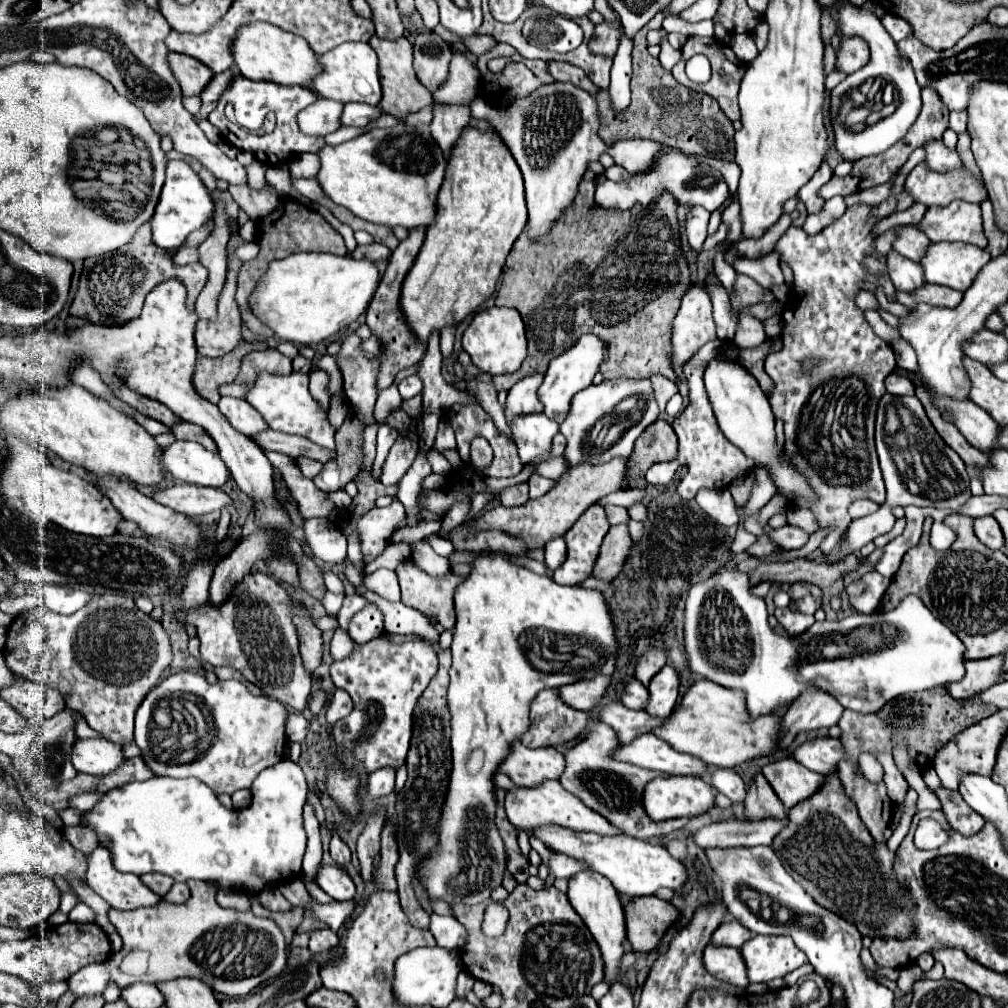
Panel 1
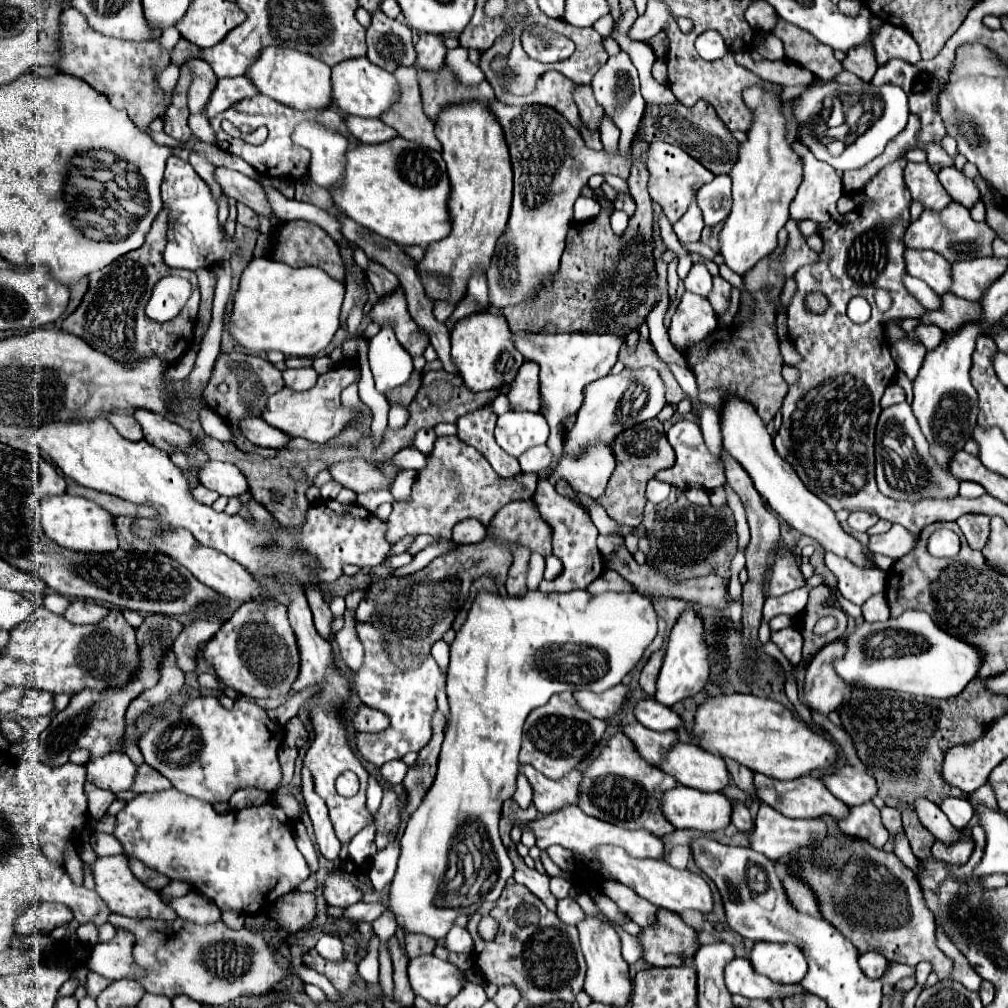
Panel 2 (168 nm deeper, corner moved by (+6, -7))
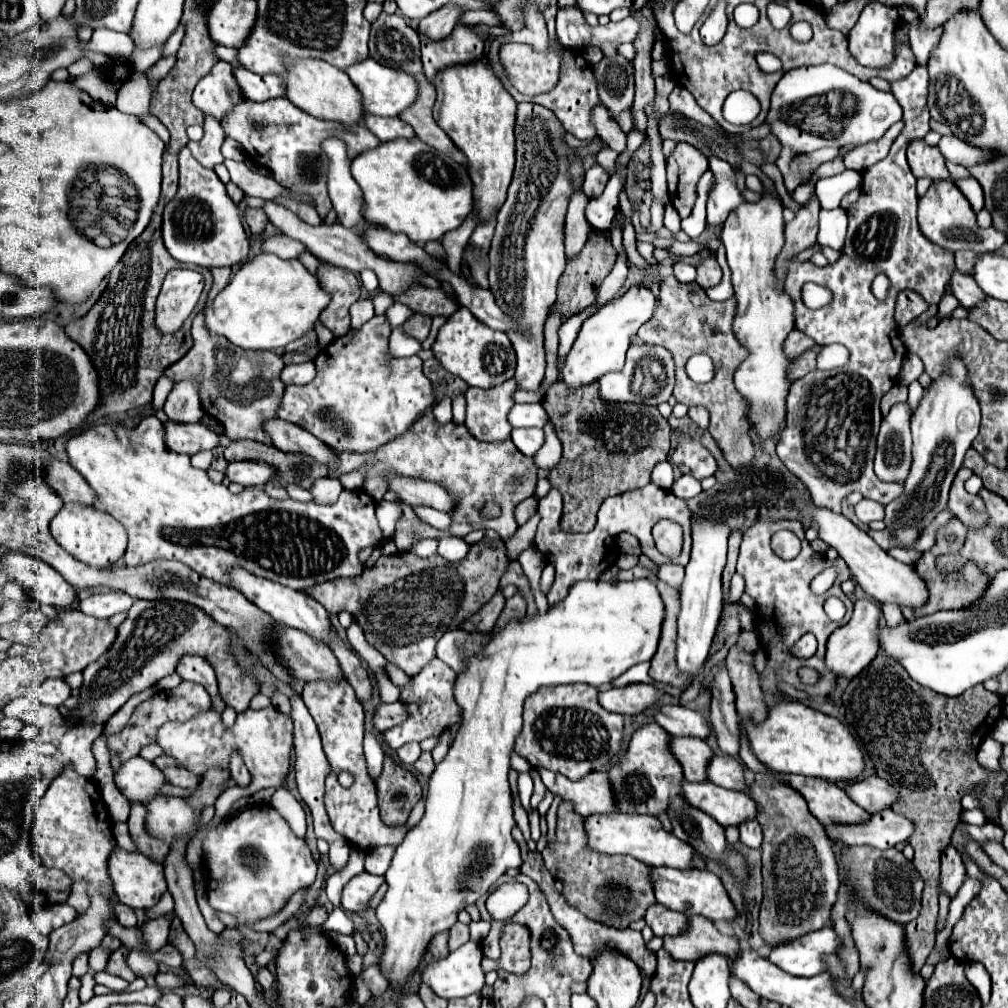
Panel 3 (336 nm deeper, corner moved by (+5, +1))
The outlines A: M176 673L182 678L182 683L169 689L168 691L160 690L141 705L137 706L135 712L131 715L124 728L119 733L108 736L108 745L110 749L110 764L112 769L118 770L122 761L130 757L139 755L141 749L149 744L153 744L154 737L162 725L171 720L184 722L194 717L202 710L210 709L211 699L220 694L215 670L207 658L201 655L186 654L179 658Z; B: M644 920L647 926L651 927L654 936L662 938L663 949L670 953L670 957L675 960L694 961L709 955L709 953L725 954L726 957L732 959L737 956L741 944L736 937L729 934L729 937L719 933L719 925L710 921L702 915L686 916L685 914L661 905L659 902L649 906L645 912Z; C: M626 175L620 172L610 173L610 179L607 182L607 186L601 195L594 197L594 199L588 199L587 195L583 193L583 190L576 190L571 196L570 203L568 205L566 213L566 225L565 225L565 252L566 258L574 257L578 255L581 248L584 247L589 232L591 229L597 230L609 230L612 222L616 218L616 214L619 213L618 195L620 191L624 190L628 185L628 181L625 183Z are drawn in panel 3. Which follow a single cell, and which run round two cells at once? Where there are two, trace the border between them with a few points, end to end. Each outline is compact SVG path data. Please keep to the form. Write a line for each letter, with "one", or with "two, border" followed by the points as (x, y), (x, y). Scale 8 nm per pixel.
A: two, border (183, 681), (198, 682), (212, 697)
B: two, border (688, 916), (686, 927), (681, 932), (665, 935), (662, 938)
C: two, border (589, 199), (586, 202), (583, 214), (586, 221), (592, 227)

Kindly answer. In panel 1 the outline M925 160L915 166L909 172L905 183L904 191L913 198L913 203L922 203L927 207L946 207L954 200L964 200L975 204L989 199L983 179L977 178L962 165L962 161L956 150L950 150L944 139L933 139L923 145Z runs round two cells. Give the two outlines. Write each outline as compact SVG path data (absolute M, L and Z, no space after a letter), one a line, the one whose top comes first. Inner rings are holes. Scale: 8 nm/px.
M933 139L923 145L925 151L926 167L931 167L938 172L950 172L961 167L962 161L956 150L950 150L944 139Z
M920 163L909 173L903 189L913 198L913 203L922 203L927 207L946 207L954 200L982 204L986 199L989 199L983 179L974 176L963 165L950 172L938 172L934 168L926 167L925 163Z

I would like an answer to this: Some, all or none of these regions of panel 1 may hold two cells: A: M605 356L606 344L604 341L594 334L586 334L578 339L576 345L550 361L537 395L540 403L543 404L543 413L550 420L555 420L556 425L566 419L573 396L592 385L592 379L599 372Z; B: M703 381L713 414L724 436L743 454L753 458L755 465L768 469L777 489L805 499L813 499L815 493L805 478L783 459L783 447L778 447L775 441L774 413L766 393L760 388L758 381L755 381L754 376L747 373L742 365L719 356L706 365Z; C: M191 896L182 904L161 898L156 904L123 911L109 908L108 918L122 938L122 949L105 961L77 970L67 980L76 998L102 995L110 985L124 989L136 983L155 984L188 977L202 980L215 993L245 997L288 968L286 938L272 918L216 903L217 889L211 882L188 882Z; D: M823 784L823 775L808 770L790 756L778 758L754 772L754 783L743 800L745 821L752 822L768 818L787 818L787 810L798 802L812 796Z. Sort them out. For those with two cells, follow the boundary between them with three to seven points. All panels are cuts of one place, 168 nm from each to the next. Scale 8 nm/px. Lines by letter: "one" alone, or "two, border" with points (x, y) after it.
A: one
B: one
C: one
D: two, border (760, 771), (773, 791), (786, 810)

